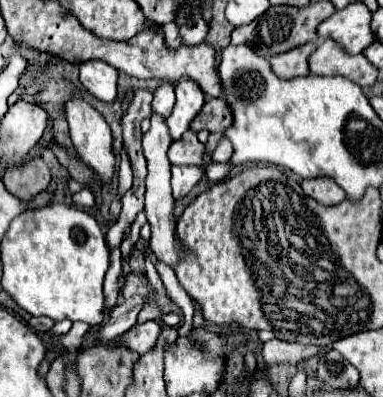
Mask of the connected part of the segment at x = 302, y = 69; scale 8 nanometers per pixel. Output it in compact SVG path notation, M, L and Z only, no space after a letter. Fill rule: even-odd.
M307 43L301 47L295 47L293 51L285 51L281 55L275 55L271 61L271 67L277 77L281 79L293 79L301 75L309 75L307 59L317 49L317 43Z

